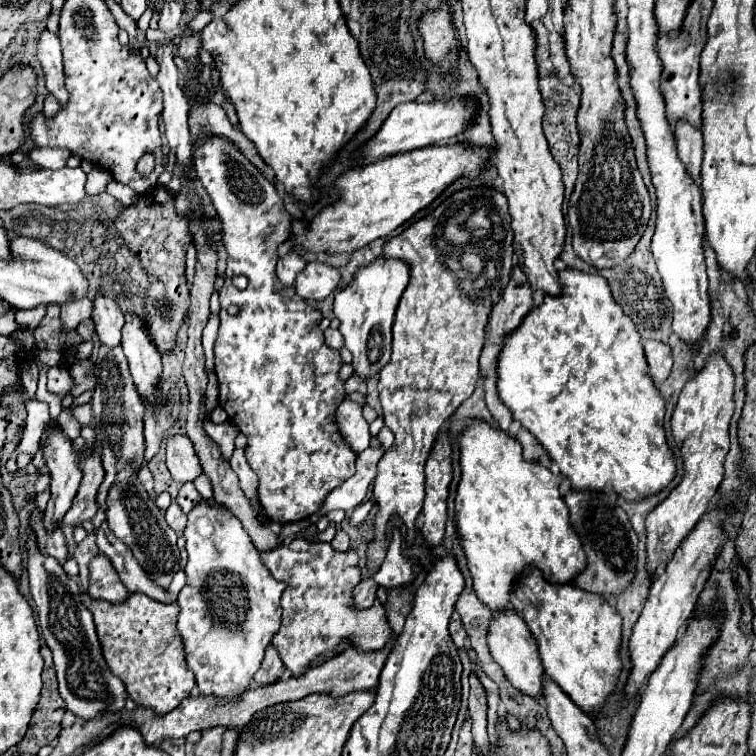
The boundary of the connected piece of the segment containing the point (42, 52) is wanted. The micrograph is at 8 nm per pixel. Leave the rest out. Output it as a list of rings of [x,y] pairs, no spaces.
[[[42,30],[38,38],[38,62],[44,70],[46,88],[58,98],[58,102],[66,102],[68,94],[64,88],[64,68],[62,68],[62,50],[58,36],[50,30]]]

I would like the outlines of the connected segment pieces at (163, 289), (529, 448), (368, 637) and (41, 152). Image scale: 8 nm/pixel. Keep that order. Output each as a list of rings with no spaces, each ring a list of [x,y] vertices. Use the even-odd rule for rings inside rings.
[[[156,186],[138,196],[134,206],[128,206],[116,220],[118,232],[122,234],[128,248],[140,258],[142,268],[152,278],[148,292],[148,332],[156,342],[158,350],[170,350],[176,342],[176,330],[188,312],[188,282],[184,276],[186,268],[186,250],[194,242],[190,234],[190,220],[178,216],[174,206],[174,194],[168,188]]]
[[[520,428],[520,432],[518,432],[516,436],[518,436],[520,444],[524,446],[524,456],[526,456],[526,458],[538,458],[538,460],[542,460],[542,464],[546,464],[546,466],[552,464],[552,460],[550,460],[550,456],[548,456],[546,448],[542,448],[540,442],[538,442],[526,428]]]
[[[292,540],[288,546],[260,552],[260,560],[278,580],[286,582],[282,594],[282,626],[272,638],[272,646],[278,650],[284,668],[292,676],[300,676],[312,660],[326,652],[338,650],[340,642],[350,642],[356,650],[374,652],[382,650],[388,640],[394,638],[386,608],[378,598],[366,610],[352,608],[352,592],[362,580],[358,554],[354,550],[336,552],[326,542]]]
[[[42,147],[34,148],[28,152],[28,158],[38,164],[40,168],[48,168],[48,170],[58,170],[58,168],[64,168],[66,166],[66,160],[68,160],[68,150],[62,150],[62,148]]]

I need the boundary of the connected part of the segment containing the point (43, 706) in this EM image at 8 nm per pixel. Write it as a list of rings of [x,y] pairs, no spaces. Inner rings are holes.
[[[44,644],[40,648],[40,654],[44,658],[44,672],[42,672],[42,692],[40,700],[32,712],[32,724],[28,726],[26,736],[18,742],[20,754],[38,754],[38,750],[46,744],[52,744],[60,734],[60,720],[66,712],[66,704],[62,702],[58,694],[56,684],[56,672],[52,664],[50,648]]]

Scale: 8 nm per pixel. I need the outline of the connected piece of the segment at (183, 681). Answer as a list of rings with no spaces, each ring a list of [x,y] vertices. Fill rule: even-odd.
[[[104,554],[96,556],[90,562],[88,594],[94,598],[86,600],[86,606],[90,606],[92,610],[104,658],[112,674],[126,684],[128,696],[138,706],[152,708],[160,716],[174,710],[184,698],[190,696],[196,684],[194,674],[186,664],[182,638],[178,630],[174,630],[178,604],[162,604],[158,600],[150,600],[146,594],[130,594],[122,584],[118,572],[114,570],[112,562]]]

